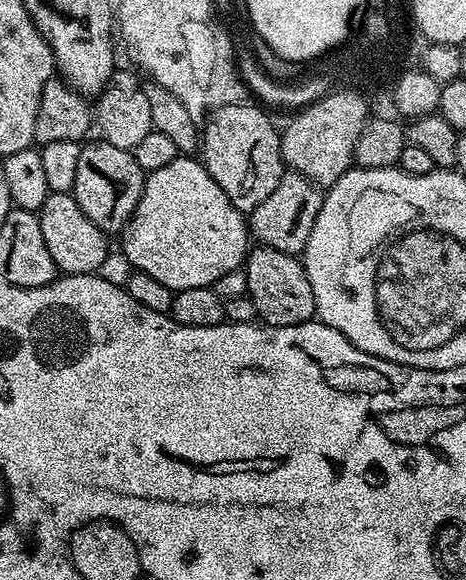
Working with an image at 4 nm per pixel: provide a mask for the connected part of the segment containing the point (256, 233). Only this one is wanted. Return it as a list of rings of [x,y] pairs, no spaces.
[[[286,170],[282,175],[279,185],[269,194],[254,211],[248,212],[247,226],[250,236],[262,246],[278,249],[288,255],[302,254],[306,243],[310,239],[311,229],[315,225],[315,217],[319,217],[322,188],[315,186],[307,177],[297,171]]]

